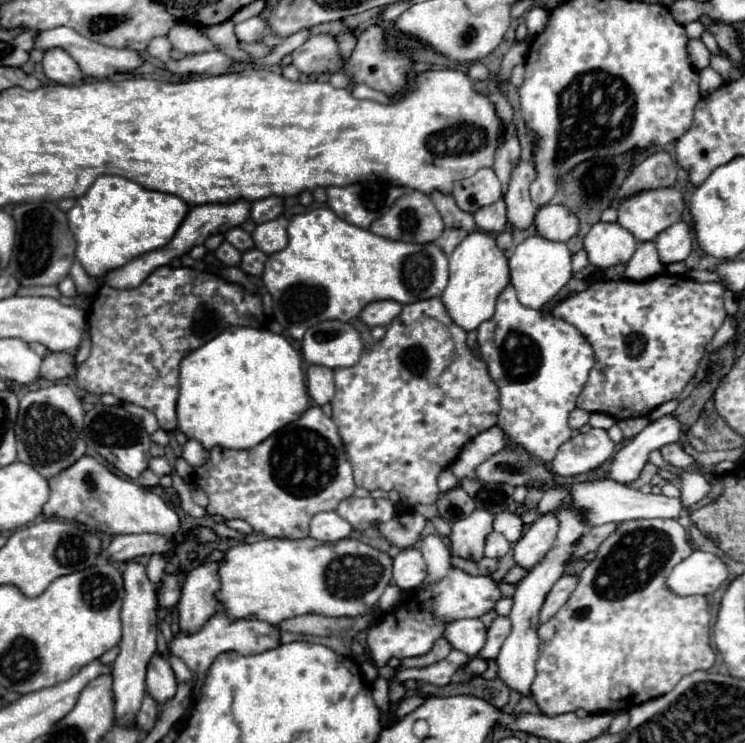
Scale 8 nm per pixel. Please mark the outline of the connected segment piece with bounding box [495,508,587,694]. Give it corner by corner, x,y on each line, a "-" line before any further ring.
559,508
559,532
557,532
557,540
553,550
549,550
549,554
517,584
515,596
513,596
513,608
509,614
511,620
511,634
507,636
507,640
503,642
503,648
497,656
497,666
499,666
499,678
513,690
521,692
521,694
529,694
531,682
535,678
535,662
537,662
537,650
539,650
539,638
537,638
537,626
539,626
539,610
545,602
547,592
551,590
551,586
557,582
557,578
561,578
561,574
565,572
565,564
573,554
573,548
577,544
577,540
583,536
583,532
587,530
587,526
581,526
581,518
577,518
577,514
573,514
573,510
565,510

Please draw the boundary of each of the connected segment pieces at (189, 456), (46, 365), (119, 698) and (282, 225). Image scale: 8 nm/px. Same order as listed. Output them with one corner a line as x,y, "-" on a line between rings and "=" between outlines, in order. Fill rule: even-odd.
187,440
183,446
183,454
181,454
193,468
203,466
209,460
209,452
203,448
201,442
197,440
=
49,352
41,364
41,378
49,382
65,380
75,370
75,354
69,352
=
127,562
123,572
125,580
125,600
121,610
123,622
123,638
119,644
119,656
113,662
113,692
115,692
115,722
117,724
133,724
135,716
141,708
141,700
145,696
145,672
149,658
157,652
155,636
157,636
157,594
155,586
149,582
145,566
141,562
=
279,216
271,222
263,222
253,232
255,248
265,254
281,252
287,246
287,218

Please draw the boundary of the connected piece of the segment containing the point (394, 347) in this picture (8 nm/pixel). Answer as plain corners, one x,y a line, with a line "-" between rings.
429,298
429,300
421,300
421,302
415,302
415,304
407,304
407,306
403,306
401,314
399,314
399,316
397,316
397,318
389,324
389,326
387,326
387,334
385,334
385,338
383,338
381,342
373,344
373,348
371,348
369,352
363,352
361,360
359,360
355,366
351,366
351,368
337,368
337,370
335,370
335,396
331,398
331,406
333,406
333,416
331,416
331,418
333,418
333,422
337,424
339,434
341,434
341,438
343,438
343,444
345,444
345,450
347,450
347,456
349,456
349,462
351,462
351,466
353,466
355,484
357,484
357,486
361,486
361,488
367,488
367,490
377,490
377,488
381,488
381,490
385,490
385,492
389,492
389,490
397,490
397,492
401,494
401,500
405,500
405,502
407,502
407,506
415,506
415,504
431,504
431,502
435,502
435,500
437,500
437,496
439,496
437,476
443,472
443,468
447,468
447,466
449,466
449,464
457,458
457,454
463,450
463,446
465,446
471,438
475,438
475,436
477,436
477,434
481,434
483,430
489,430
491,426
495,426
495,424
497,424
497,414
499,414
499,388
497,388
497,384
489,378
485,362
481,358
475,357
471,349
469,349
467,345
467,332
457,326
453,320
449,318
449,314
447,314
447,310
445,310
445,306
443,306
441,298

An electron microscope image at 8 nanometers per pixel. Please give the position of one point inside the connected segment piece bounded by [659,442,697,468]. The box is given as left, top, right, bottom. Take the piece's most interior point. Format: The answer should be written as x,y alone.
673,453

